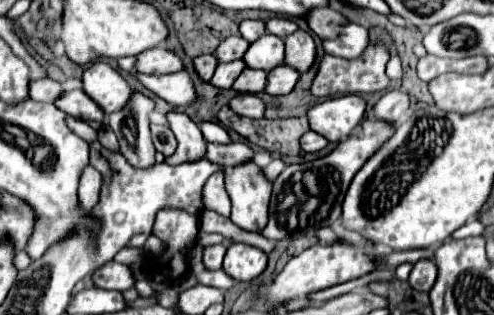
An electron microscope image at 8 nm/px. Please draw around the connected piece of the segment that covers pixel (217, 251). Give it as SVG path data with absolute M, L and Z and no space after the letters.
M224 244L206 246L206 248L204 248L204 252L202 252L204 266L206 266L208 270L218 270L218 268L222 268L224 254L226 254L226 246L224 246Z

